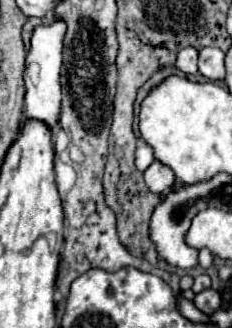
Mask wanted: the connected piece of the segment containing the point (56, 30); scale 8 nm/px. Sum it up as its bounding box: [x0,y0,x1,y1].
[24,20,64,128]

